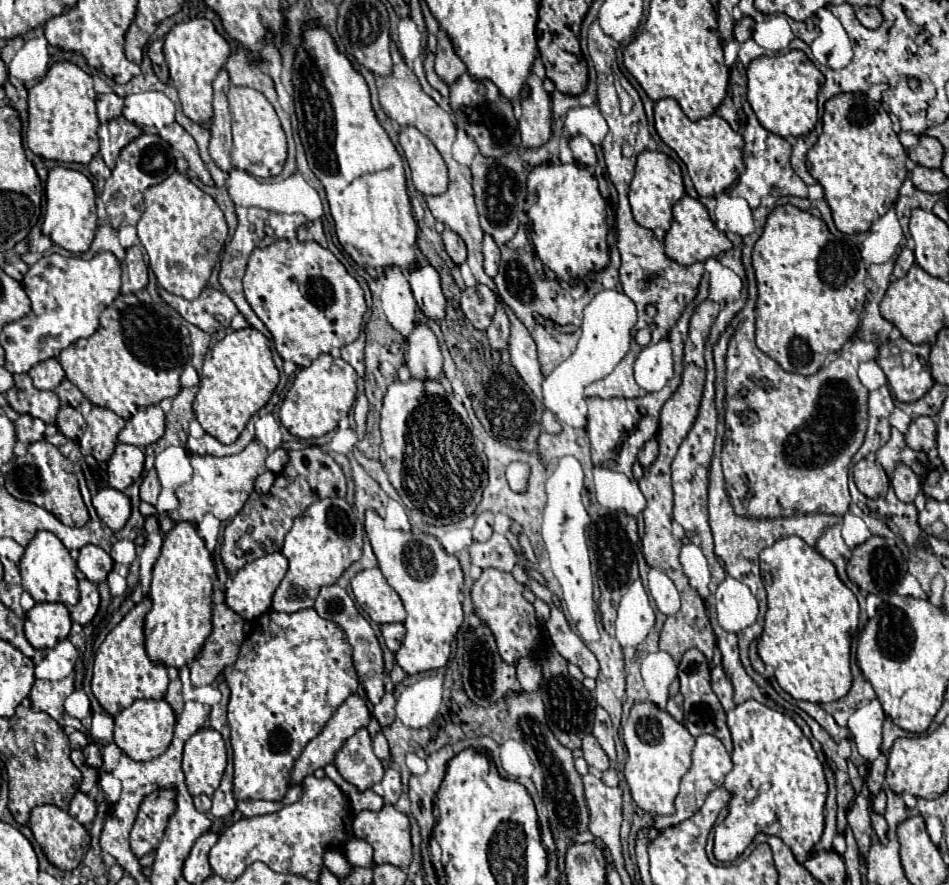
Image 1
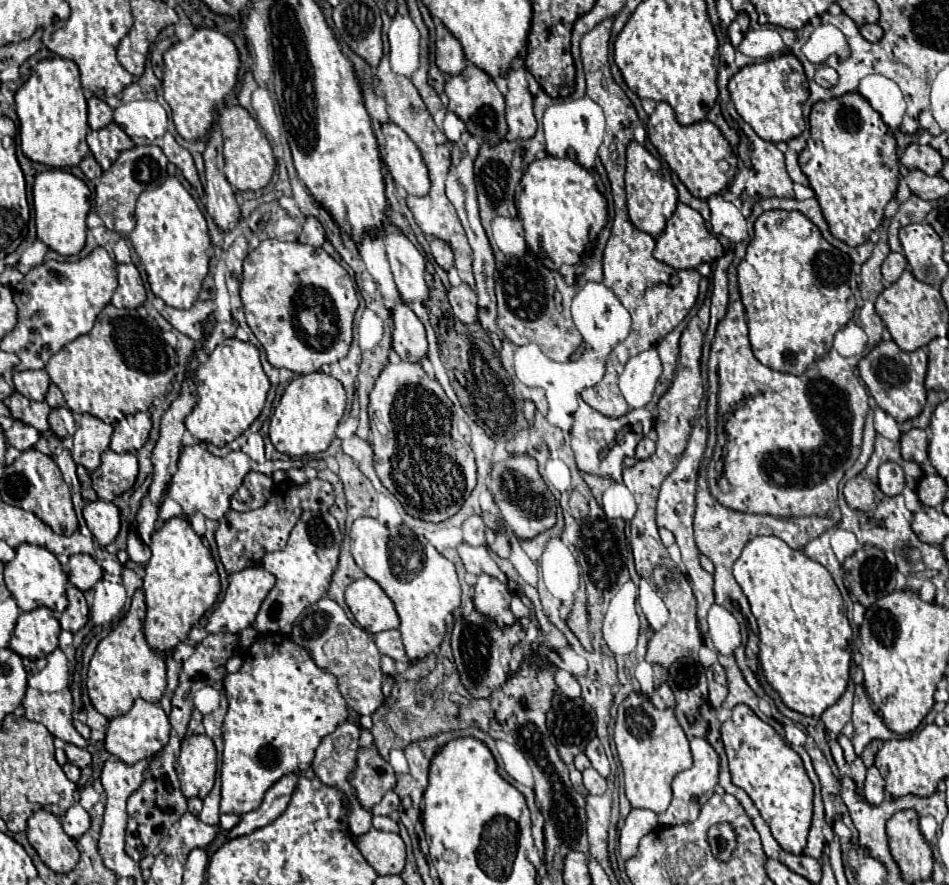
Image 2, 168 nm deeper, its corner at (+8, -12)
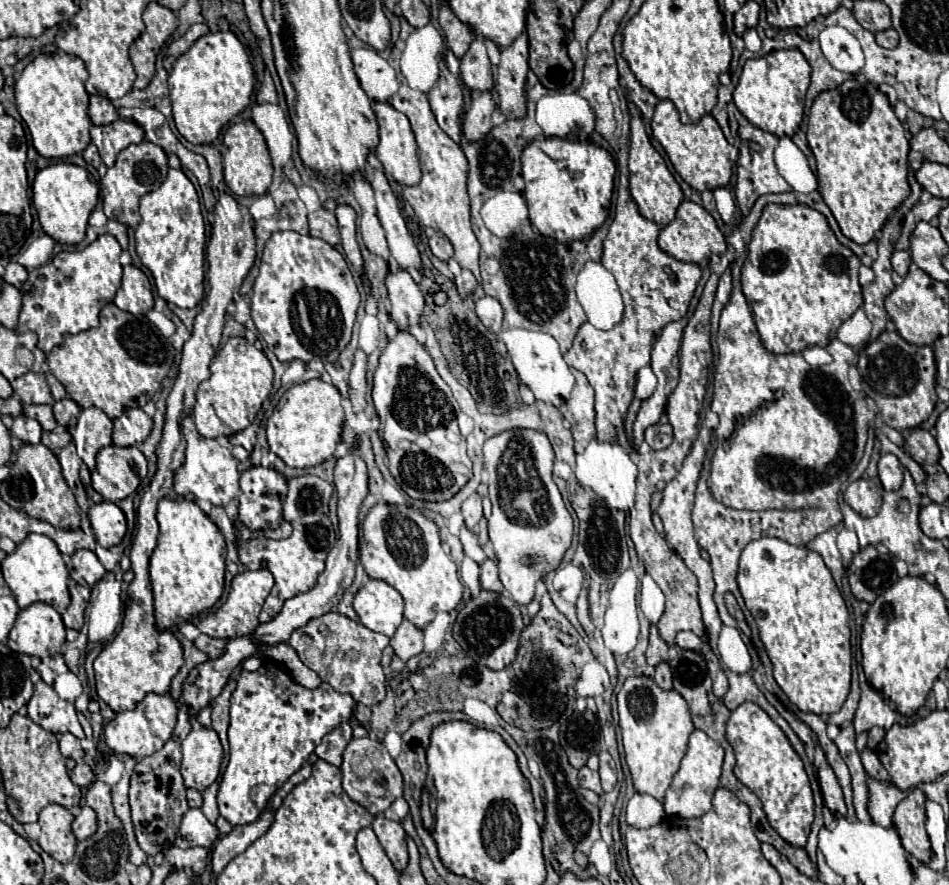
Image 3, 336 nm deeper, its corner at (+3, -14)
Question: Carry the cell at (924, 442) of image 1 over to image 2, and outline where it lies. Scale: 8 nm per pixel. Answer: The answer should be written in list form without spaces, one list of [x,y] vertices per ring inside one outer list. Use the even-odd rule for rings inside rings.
[[[909,429],[901,435],[901,457],[915,463],[927,461],[927,433],[923,429]]]

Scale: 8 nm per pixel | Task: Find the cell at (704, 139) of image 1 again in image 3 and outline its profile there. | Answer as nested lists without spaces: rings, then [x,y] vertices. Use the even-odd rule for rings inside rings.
[[[662,99],[656,105],[654,117],[652,117],[652,135],[660,141],[660,145],[664,147],[666,155],[670,157],[676,173],[692,187],[698,191],[712,191],[716,187],[724,187],[728,185],[730,177],[732,177],[732,167],[738,159],[738,149],[732,147],[718,121],[712,115],[704,115],[700,119],[700,123],[692,123],[692,125],[684,125],[678,117],[678,111],[674,107],[674,103],[670,99]]]

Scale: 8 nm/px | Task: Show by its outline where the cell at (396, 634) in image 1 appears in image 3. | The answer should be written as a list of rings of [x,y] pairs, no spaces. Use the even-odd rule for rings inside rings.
[[[408,619],[402,621],[402,625],[396,629],[394,637],[390,639],[390,645],[394,647],[394,653],[402,659],[408,661],[410,657],[422,653],[424,649],[424,631],[418,631]]]

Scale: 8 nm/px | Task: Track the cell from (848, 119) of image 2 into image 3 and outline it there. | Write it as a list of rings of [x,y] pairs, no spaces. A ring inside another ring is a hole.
[[[848,79],[836,89],[822,91],[810,109],[808,117],[808,145],[816,157],[818,191],[824,203],[834,213],[842,233],[858,245],[874,239],[876,231],[882,229],[888,215],[910,195],[908,185],[908,139],[902,121],[896,117],[888,97],[872,83],[862,85],[858,79]]]

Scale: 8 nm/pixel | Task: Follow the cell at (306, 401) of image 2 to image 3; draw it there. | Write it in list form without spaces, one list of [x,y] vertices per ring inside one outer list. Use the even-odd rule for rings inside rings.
[[[312,379],[290,387],[274,407],[266,421],[266,439],[270,451],[276,453],[290,467],[314,467],[334,457],[336,445],[340,441],[340,427],[344,419],[344,409],[340,403],[340,393],[334,385],[322,379]]]

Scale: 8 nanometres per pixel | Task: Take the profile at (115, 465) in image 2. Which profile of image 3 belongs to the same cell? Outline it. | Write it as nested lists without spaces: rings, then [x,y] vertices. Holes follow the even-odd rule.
[[[108,445],[108,447],[102,447],[102,451],[98,451],[96,455],[96,469],[92,471],[92,487],[106,501],[114,503],[132,495],[144,477],[146,477],[146,457],[138,447]]]

